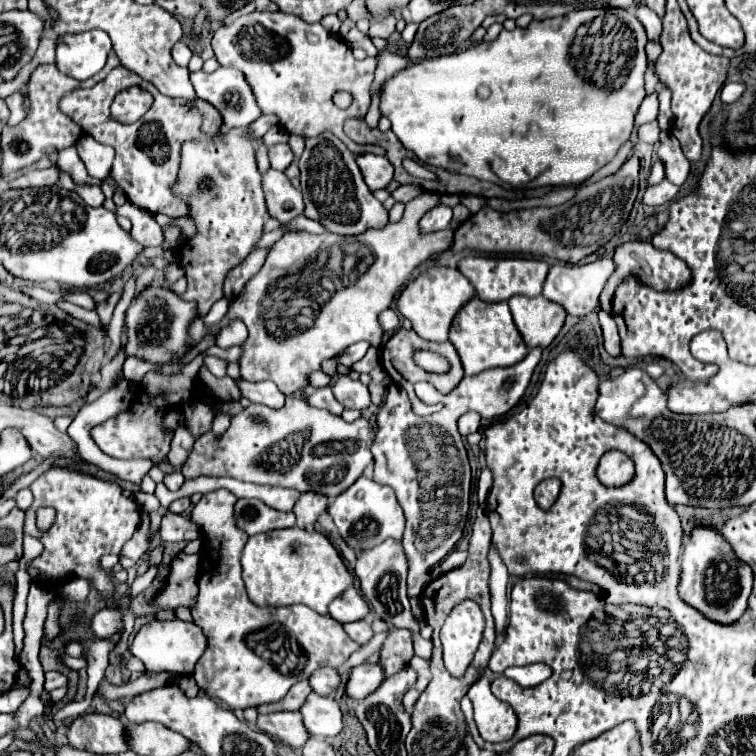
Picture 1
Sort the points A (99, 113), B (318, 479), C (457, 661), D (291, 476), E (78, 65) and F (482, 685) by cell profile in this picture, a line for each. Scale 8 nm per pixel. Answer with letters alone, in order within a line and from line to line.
A
B D
C
E
F

